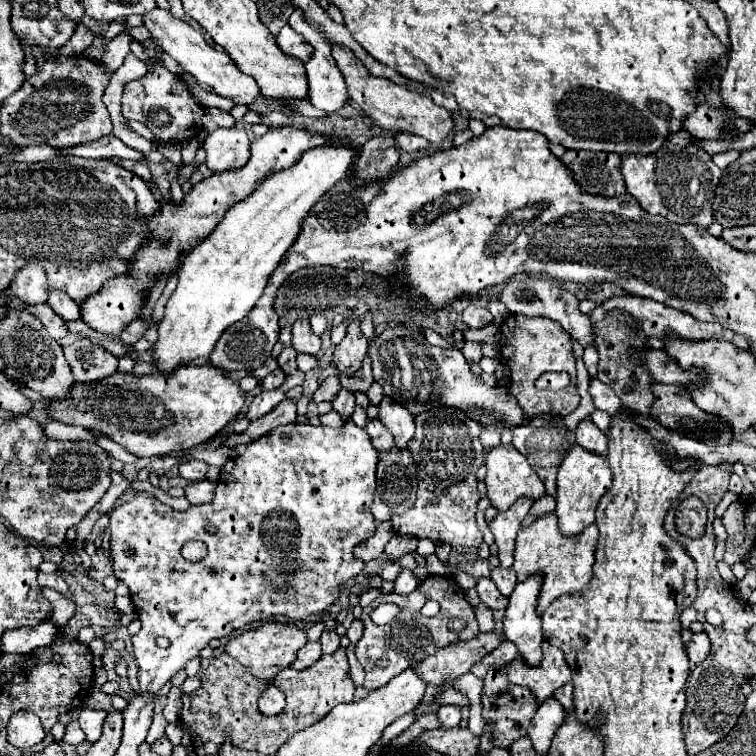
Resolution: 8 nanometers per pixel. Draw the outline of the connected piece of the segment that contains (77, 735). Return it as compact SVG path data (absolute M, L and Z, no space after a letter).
M80 709L72 710L70 712L70 726L66 728L66 734L64 734L62 742L68 742L68 744L74 744L74 746L76 746L76 744L80 744L80 742L84 740L84 732L80 730L80 726L78 723L79 714Z

